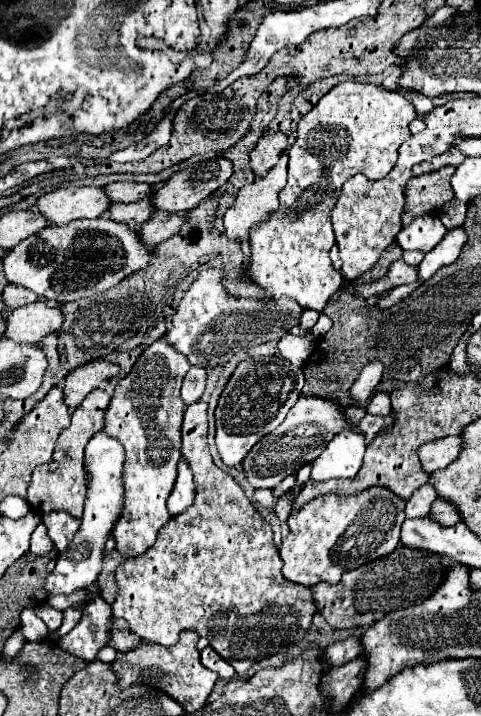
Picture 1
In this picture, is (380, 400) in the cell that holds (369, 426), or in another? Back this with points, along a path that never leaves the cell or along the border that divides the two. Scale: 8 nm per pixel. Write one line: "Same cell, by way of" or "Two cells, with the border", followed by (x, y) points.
Two cells, with the border (367, 412), (375, 415), (386, 415), (389, 414), (391, 410)

